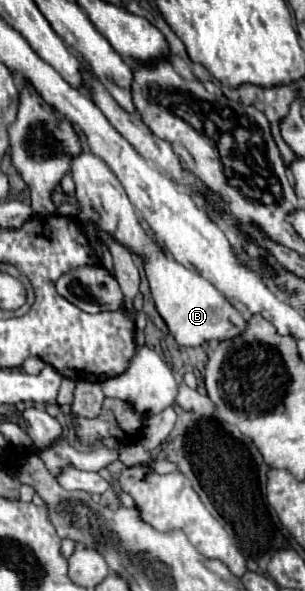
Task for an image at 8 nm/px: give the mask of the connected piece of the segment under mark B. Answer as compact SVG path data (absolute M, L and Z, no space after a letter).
M82 152L76 160L72 160L72 178L76 184L76 200L78 200L78 220L94 222L100 230L104 230L114 242L126 246L136 256L142 258L146 278L150 284L150 292L156 304L158 314L164 318L170 334L180 346L202 346L204 342L224 342L242 334L248 326L244 316L226 300L222 292L218 292L208 280L204 280L198 272L192 272L178 264L172 256L162 252L156 240L144 230L136 208L128 200L122 184L112 176L112 170L96 158L92 152Z

